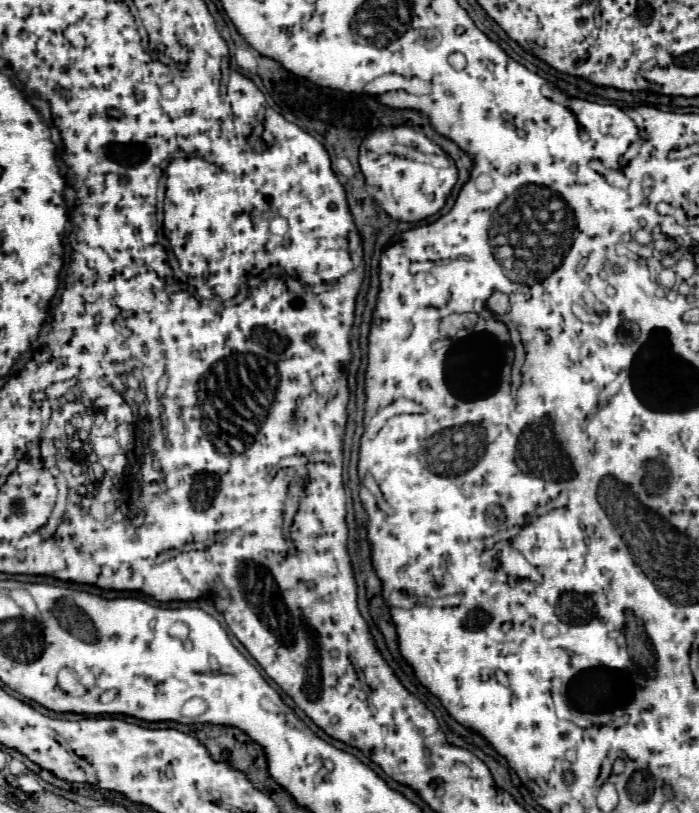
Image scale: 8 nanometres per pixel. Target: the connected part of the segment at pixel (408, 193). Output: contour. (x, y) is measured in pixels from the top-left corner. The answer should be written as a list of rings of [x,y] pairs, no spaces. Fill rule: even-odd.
[[[396,126],[392,128],[394,138],[400,144],[406,146],[414,146],[418,148],[418,152],[422,154],[434,154],[438,158],[442,158],[442,164],[428,164],[420,162],[420,160],[410,160],[410,158],[402,158],[396,154],[388,154],[388,156],[360,156],[360,168],[362,174],[366,178],[366,188],[370,192],[370,196],[394,218],[394,220],[402,220],[402,222],[420,222],[428,216],[434,216],[442,210],[442,206],[446,204],[446,198],[450,196],[456,180],[458,180],[458,170],[454,160],[432,140],[428,140],[424,134],[414,132],[408,126]]]

